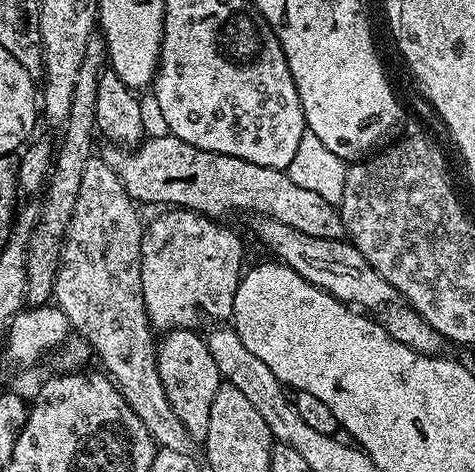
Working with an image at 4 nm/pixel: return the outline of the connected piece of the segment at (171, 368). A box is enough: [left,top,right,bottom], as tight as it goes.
[156,330,222,441]

